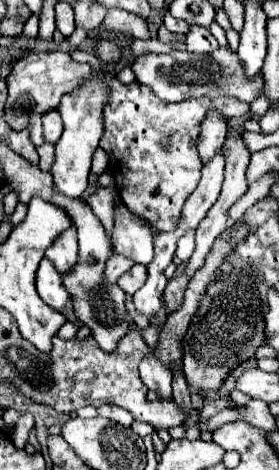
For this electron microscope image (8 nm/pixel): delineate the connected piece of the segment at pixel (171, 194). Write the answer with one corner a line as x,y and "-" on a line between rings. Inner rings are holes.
105,76
107,82
107,104
103,106
103,136
99,146
109,156
109,172
115,176
115,186
125,202
125,206
133,214
141,214
143,218
151,220
151,224
159,232
175,230
177,222
181,218
181,208
189,194
195,190
199,178
201,178
201,156
197,154
197,138
199,138
199,124
205,118
205,112
209,108
217,108
219,112
227,117
241,117
248,113
250,105
239,101
234,97
210,98
189,98
177,104
161,102
147,86
139,82
121,84
115,76

